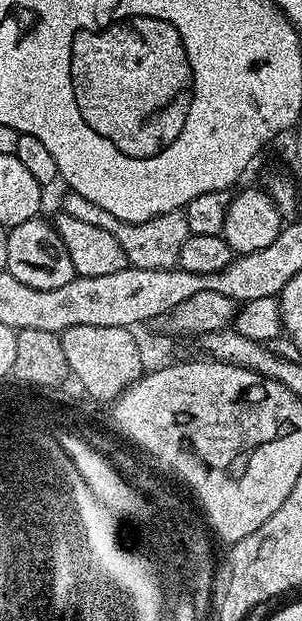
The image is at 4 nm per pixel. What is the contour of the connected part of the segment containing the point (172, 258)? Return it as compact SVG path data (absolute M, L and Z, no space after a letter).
M64 193L62 213L77 216L77 220L86 220L88 224L97 224L97 228L105 228L113 236L117 236L117 244L125 248L128 263L146 270L169 270L178 263L181 256L181 244L191 235L189 220L185 220L182 210L165 212L161 216L151 218L148 222L119 222L117 216L105 212L93 200L85 200L80 194Z

